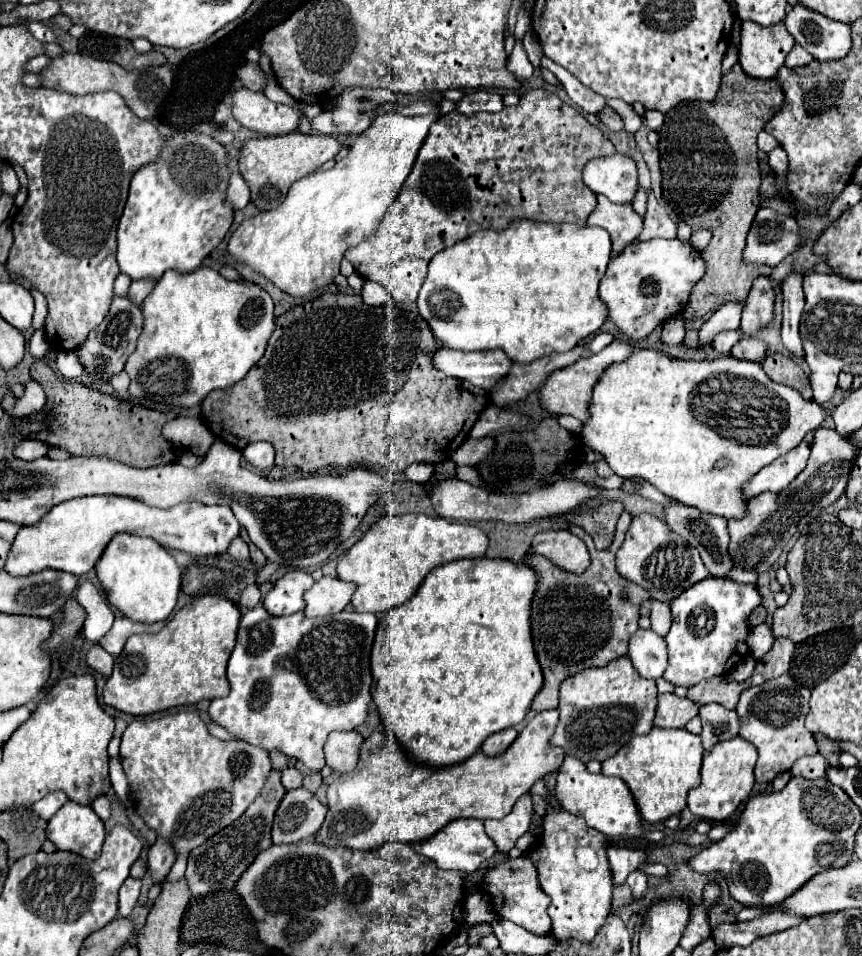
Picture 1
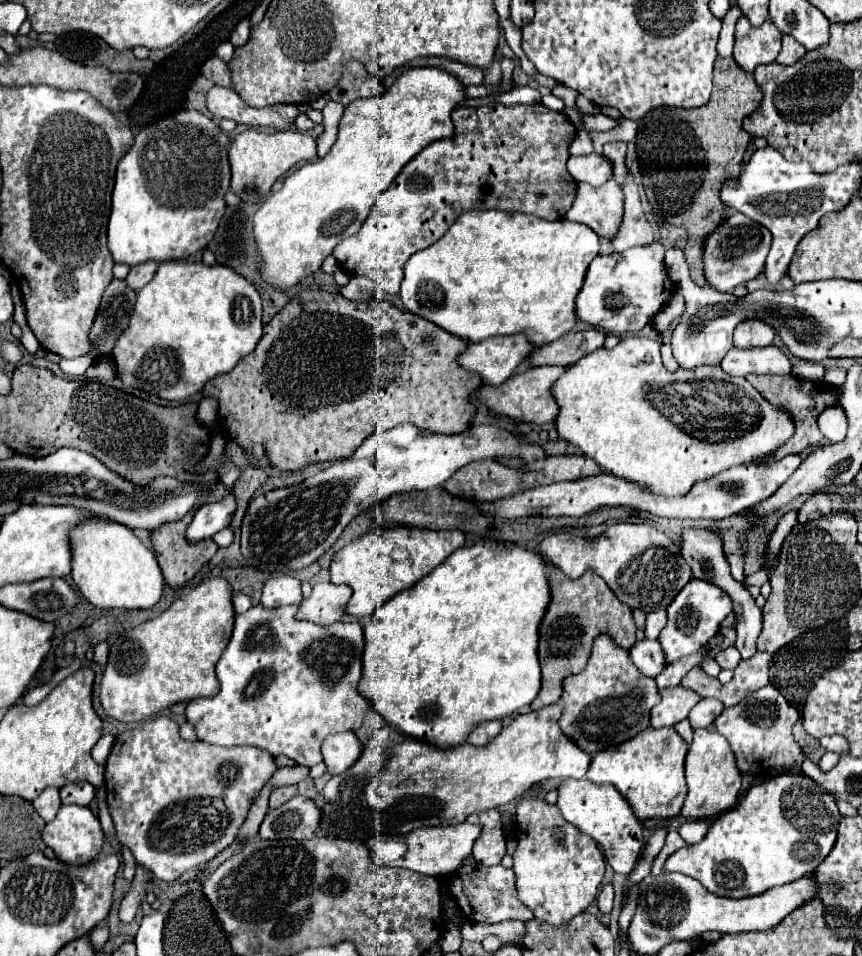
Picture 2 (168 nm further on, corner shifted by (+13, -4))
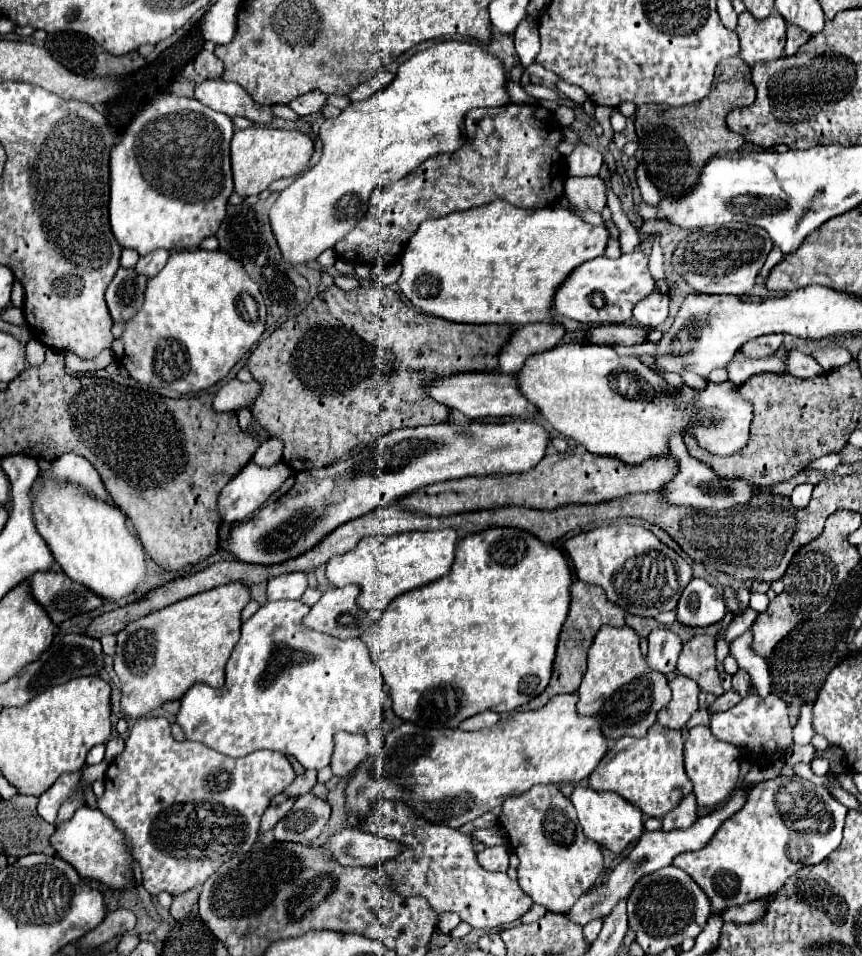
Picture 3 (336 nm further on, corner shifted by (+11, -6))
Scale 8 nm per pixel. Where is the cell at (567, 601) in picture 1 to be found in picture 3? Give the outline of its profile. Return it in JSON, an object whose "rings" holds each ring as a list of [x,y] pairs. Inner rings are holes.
{"rings":[[[574,582],[570,588],[570,610],[568,618],[562,626],[558,646],[556,646],[556,658],[554,658],[554,670],[552,670],[552,680],[546,686],[546,690],[536,696],[528,706],[532,710],[540,710],[552,696],[556,694],[572,694],[578,690],[582,676],[586,672],[586,652],[596,636],[596,632],[602,626],[626,626],[626,612],[610,602],[600,586],[594,584],[584,584],[584,582]]]}

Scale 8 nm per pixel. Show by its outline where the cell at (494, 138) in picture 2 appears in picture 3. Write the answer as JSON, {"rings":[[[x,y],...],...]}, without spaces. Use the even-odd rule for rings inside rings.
{"rings":[[[540,104],[470,110],[464,126],[466,142],[456,154],[436,154],[402,180],[374,190],[368,214],[356,224],[356,230],[334,246],[338,258],[350,264],[392,266],[400,262],[406,244],[424,220],[442,218],[498,198],[528,210],[556,206],[564,198],[566,158],[558,152],[564,136],[552,110]]]}

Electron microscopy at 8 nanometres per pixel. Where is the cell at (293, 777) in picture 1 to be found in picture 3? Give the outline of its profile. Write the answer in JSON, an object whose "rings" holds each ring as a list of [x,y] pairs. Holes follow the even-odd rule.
{"rings":[[[290,796],[286,802],[282,802],[282,804],[276,804],[276,806],[270,806],[266,812],[264,812],[264,816],[262,816],[262,824],[260,824],[260,830],[262,832],[266,832],[266,830],[272,830],[274,828],[274,824],[292,808],[292,804],[294,804],[294,796]]]}

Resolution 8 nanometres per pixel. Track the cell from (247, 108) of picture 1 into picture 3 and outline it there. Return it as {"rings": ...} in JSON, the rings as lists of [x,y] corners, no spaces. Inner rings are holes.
{"rings":[[[206,80],[196,86],[196,100],[204,106],[224,112],[226,116],[242,116],[254,124],[270,124],[274,120],[272,108],[256,104],[240,86],[224,80]]]}

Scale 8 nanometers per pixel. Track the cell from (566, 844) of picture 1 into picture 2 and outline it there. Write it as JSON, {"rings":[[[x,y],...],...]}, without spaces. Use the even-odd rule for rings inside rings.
{"rings":[[[524,796],[516,808],[518,848],[514,852],[514,874],[518,898],[536,918],[562,926],[572,916],[584,912],[600,890],[604,878],[604,856],[598,844],[576,826],[566,822],[558,806],[550,806],[542,796]]]}

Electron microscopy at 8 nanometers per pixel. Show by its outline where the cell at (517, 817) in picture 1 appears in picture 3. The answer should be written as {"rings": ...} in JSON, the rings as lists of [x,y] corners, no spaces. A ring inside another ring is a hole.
{"rings":[[[494,846],[494,848],[484,848],[482,852],[478,852],[478,862],[480,866],[484,866],[486,870],[500,870],[506,872],[508,870],[508,858],[510,858],[510,848],[508,846]]]}

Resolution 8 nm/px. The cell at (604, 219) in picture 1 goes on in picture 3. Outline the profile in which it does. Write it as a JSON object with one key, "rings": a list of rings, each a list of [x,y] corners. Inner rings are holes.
{"rings":[[[568,176],[566,180],[566,198],[570,206],[576,210],[594,210],[602,212],[606,208],[606,182],[596,176],[596,178],[572,178]]]}

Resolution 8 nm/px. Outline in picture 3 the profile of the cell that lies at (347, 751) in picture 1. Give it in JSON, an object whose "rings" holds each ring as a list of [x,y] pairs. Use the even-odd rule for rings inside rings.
{"rings":[[[338,732],[334,736],[334,754],[330,768],[334,776],[348,776],[368,756],[368,742],[364,734]]]}

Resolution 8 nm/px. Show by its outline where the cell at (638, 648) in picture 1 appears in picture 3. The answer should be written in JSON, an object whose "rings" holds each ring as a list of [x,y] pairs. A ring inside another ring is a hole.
{"rings":[[[656,628],[648,636],[646,664],[660,674],[670,674],[676,668],[680,650],[682,650],[682,642],[674,632],[666,628]]]}

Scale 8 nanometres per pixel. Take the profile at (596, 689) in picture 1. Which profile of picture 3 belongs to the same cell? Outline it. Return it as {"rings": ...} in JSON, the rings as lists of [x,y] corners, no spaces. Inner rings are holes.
{"rings":[[[602,626],[588,650],[588,670],[578,690],[580,700],[576,708],[580,716],[596,718],[608,740],[618,740],[622,736],[642,738],[656,722],[658,710],[666,706],[672,696],[668,690],[668,678],[644,666],[644,656],[638,642],[638,634],[628,626]]]}

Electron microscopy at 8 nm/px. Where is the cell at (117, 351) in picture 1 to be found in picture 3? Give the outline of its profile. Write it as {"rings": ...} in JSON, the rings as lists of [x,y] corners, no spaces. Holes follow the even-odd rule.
{"rings":[[[120,268],[106,290],[106,304],[114,322],[128,322],[140,310],[146,278],[134,270]]]}

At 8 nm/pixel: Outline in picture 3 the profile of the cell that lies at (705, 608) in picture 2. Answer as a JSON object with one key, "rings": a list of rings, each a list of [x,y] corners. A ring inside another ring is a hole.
{"rings":[[[692,578],[692,582],[684,588],[678,600],[678,622],[682,626],[704,628],[718,624],[726,614],[726,604],[720,592],[702,578]]]}

